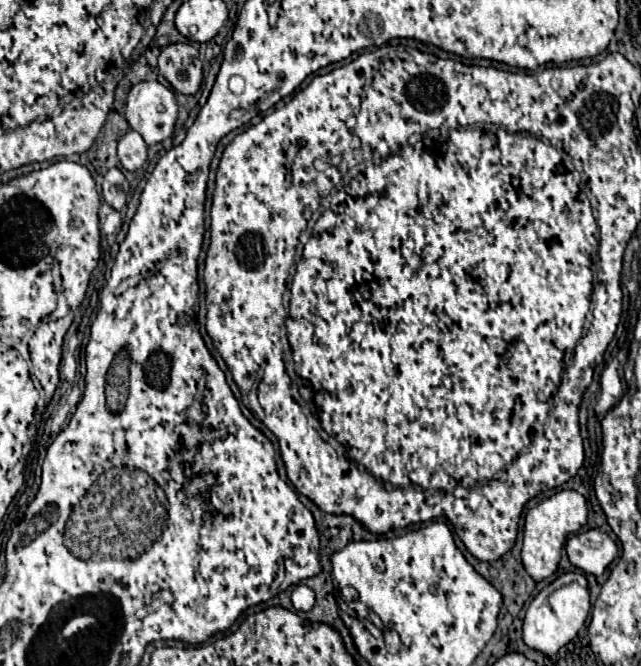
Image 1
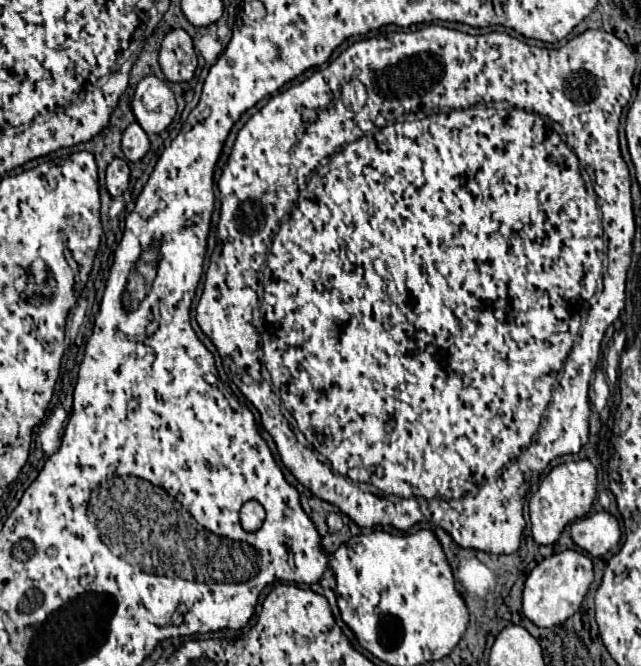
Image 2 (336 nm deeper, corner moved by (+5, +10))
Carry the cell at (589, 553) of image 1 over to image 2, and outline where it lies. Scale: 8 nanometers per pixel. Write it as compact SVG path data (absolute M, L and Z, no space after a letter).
M596 512L572 524L572 540L590 556L602 556L620 542L620 524L608 512Z

